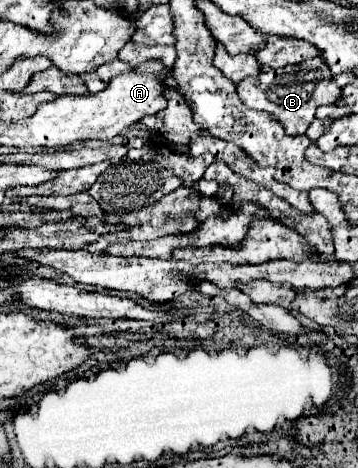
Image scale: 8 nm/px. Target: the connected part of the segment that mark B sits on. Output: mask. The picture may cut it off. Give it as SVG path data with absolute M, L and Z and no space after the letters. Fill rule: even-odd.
M315 57L293 67L263 71L257 77L247 77L237 83L237 95L249 109L273 113L275 119L285 127L287 135L303 135L315 119L315 109L319 105L335 103L341 95L341 87L337 87L331 77L331 69Z

